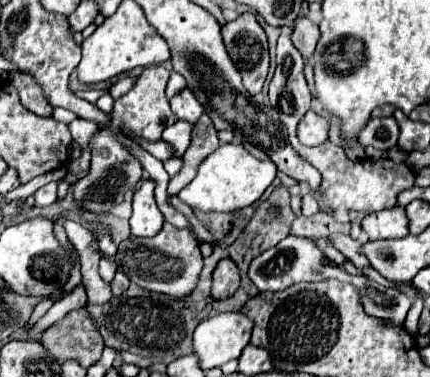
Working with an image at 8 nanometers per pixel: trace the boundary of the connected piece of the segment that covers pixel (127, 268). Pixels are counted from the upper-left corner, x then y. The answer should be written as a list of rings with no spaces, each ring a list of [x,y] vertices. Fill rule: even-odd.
[[[164,223],[160,233],[154,237],[130,237],[122,241],[114,259],[118,269],[138,287],[154,293],[164,293],[176,299],[182,299],[192,293],[198,281],[198,273],[202,271],[202,253],[192,231],[178,229],[170,223]]]

